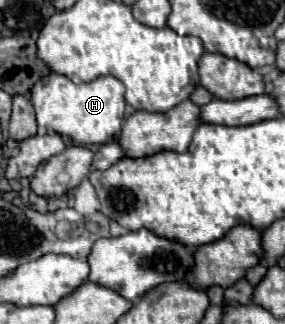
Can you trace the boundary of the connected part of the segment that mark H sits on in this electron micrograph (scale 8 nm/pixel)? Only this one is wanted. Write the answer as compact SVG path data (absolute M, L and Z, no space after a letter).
M50 73L32 87L32 105L40 127L46 127L58 135L70 137L78 145L102 145L108 143L124 121L124 85L116 77L100 77L90 83L72 83L66 75Z

